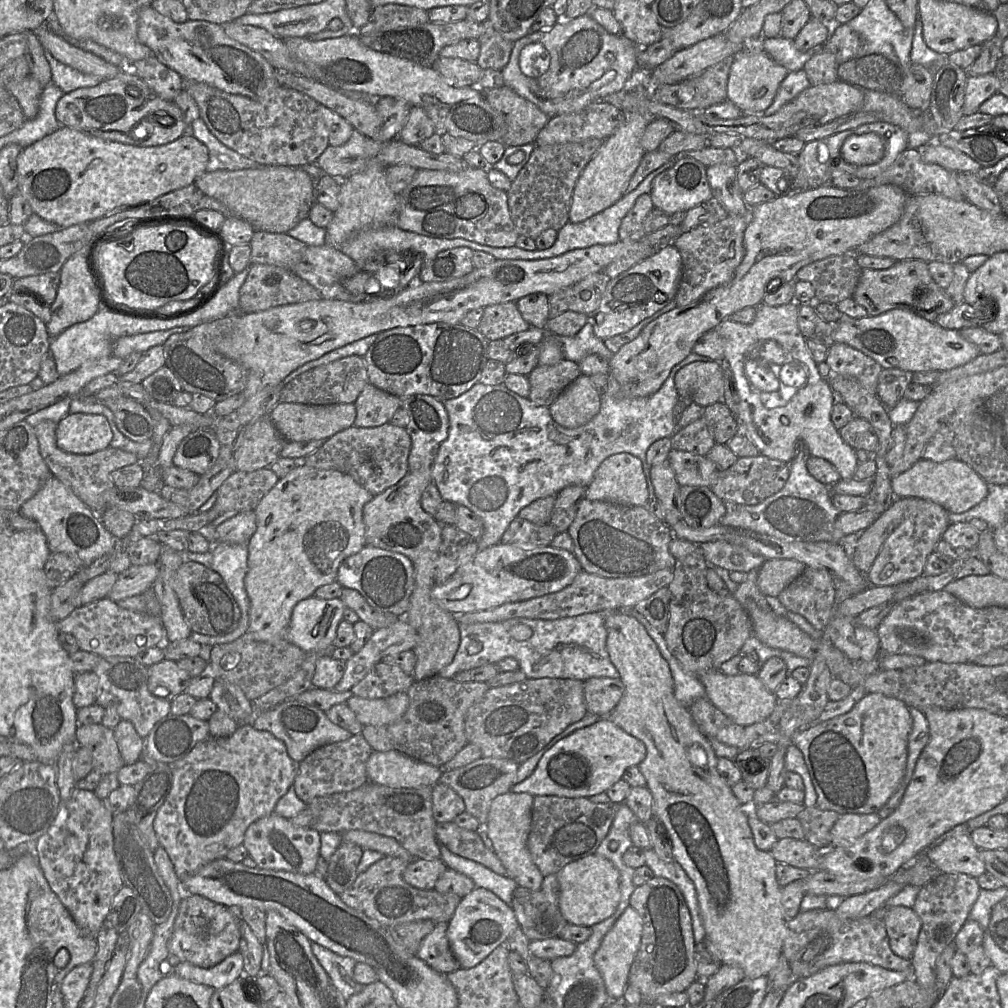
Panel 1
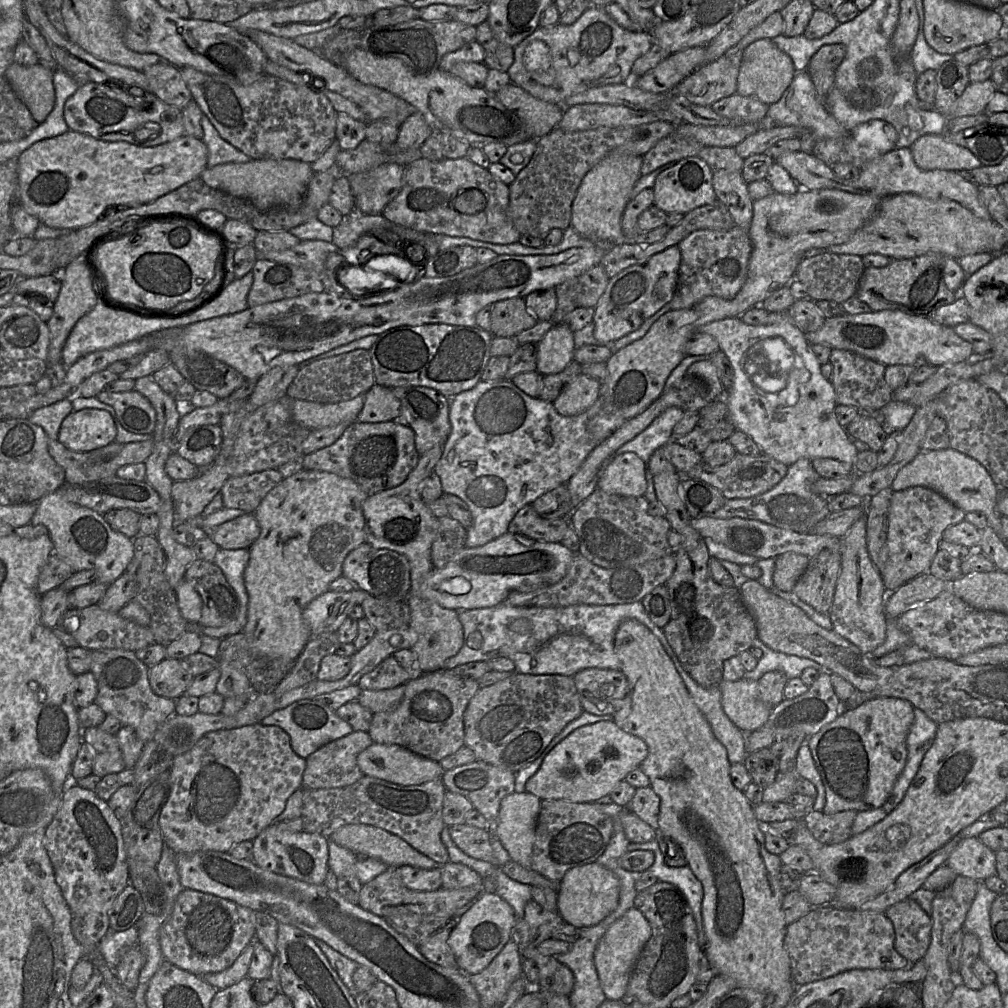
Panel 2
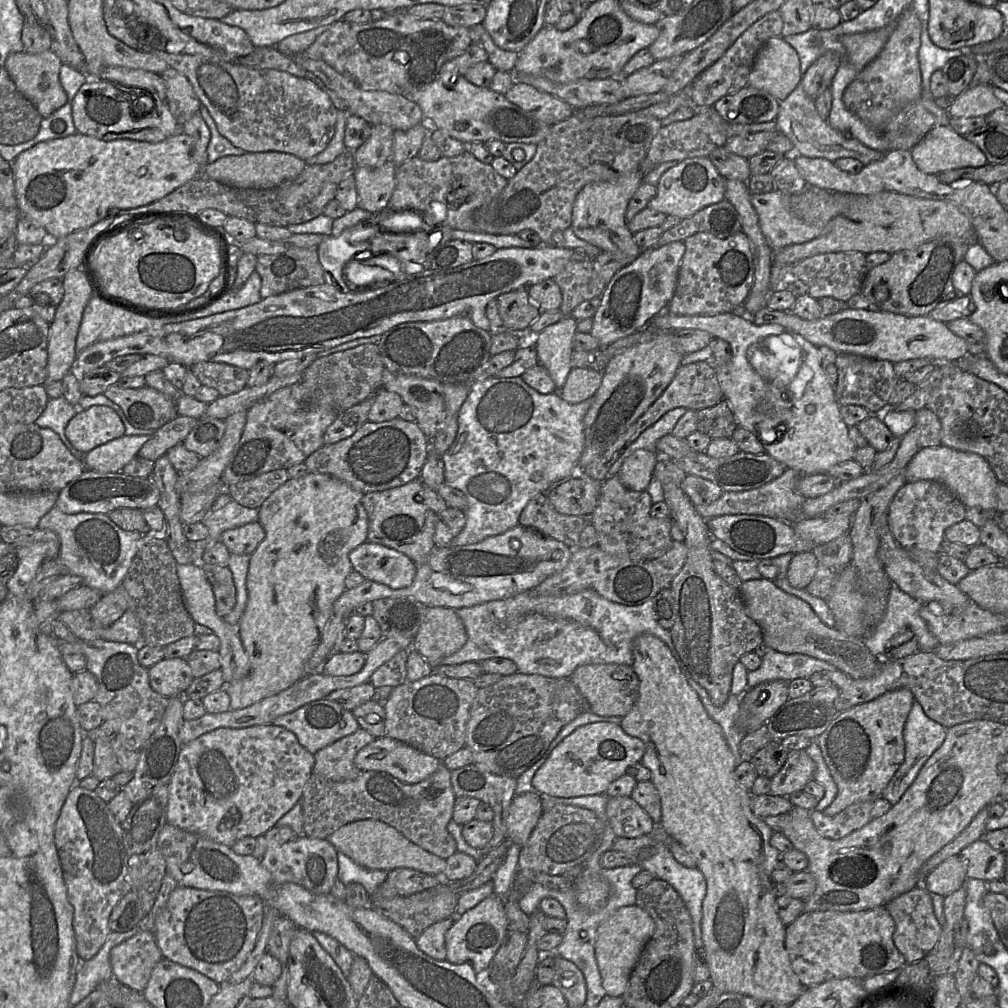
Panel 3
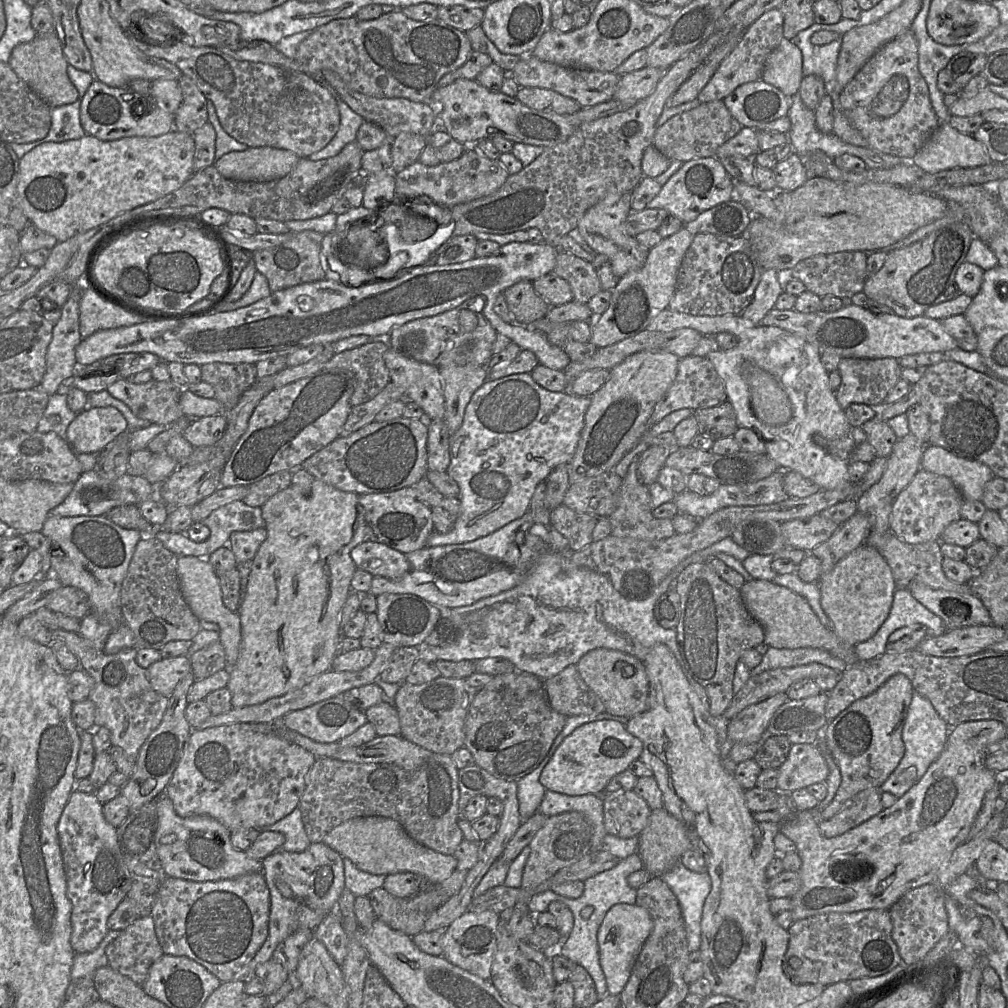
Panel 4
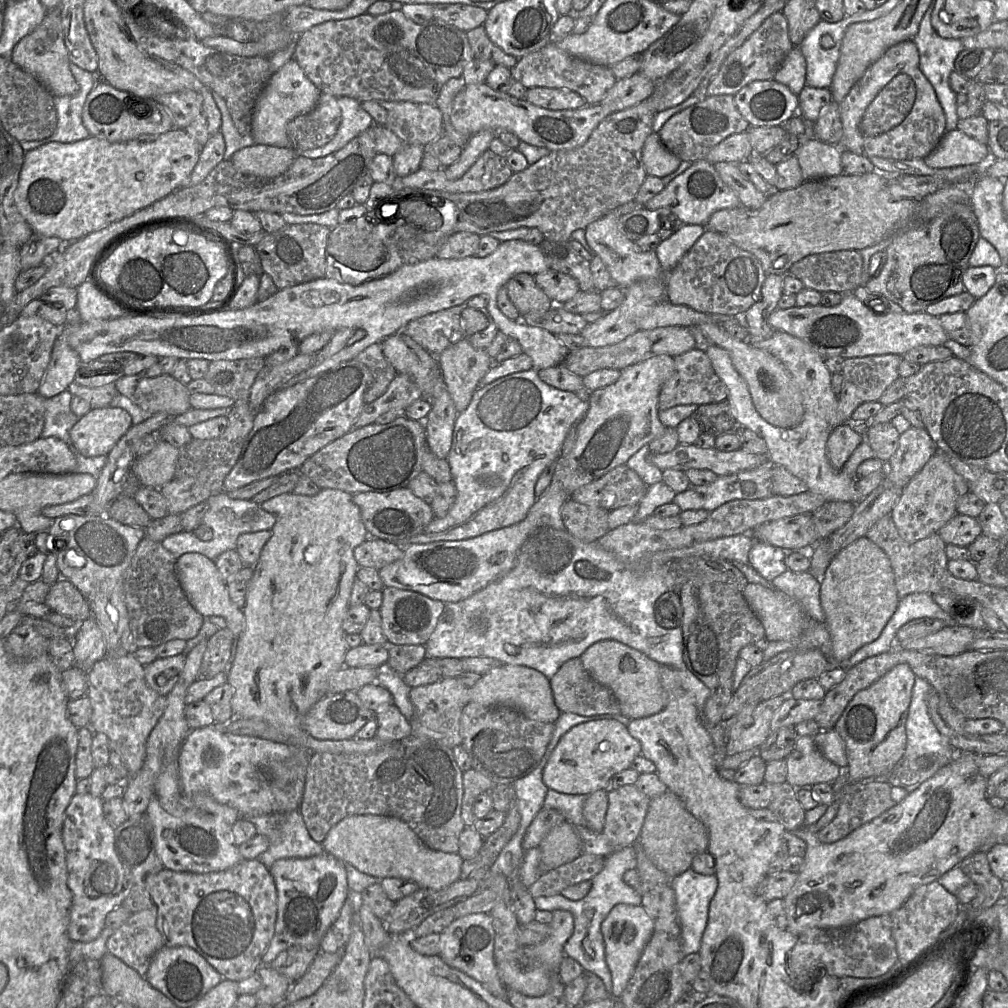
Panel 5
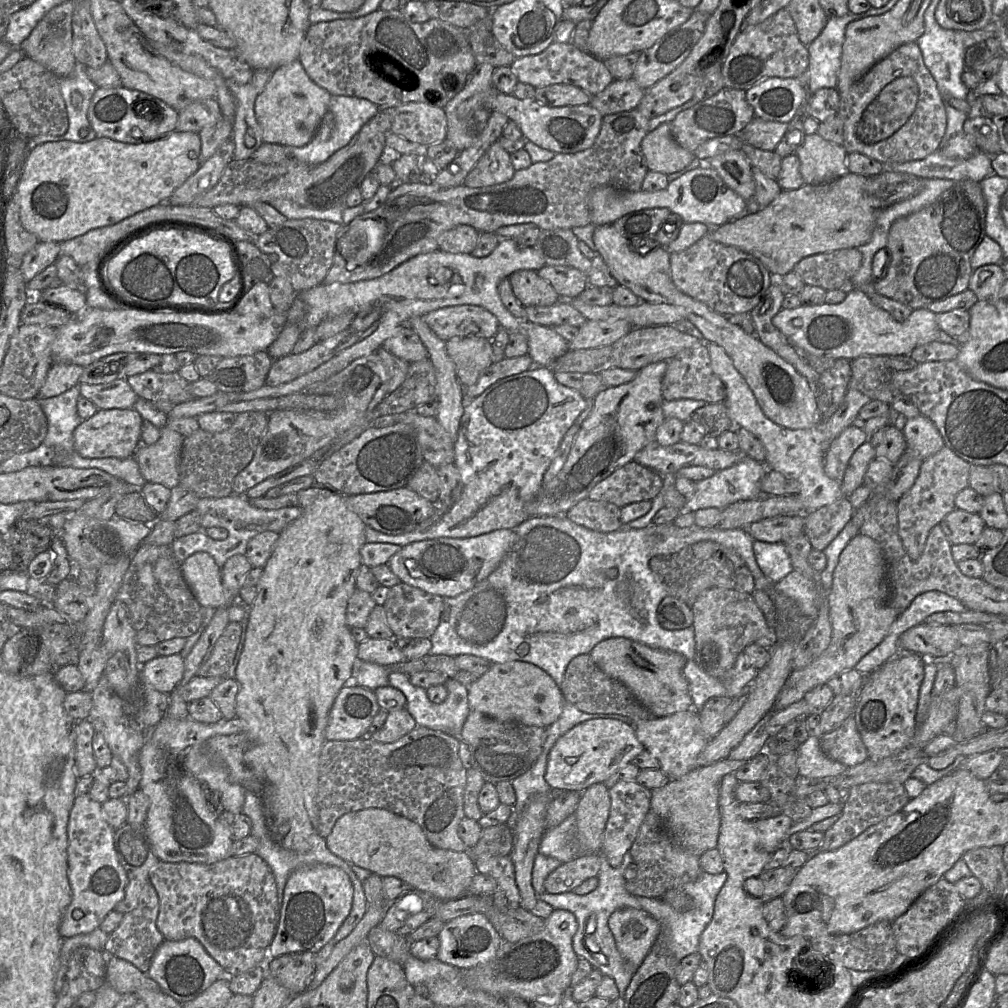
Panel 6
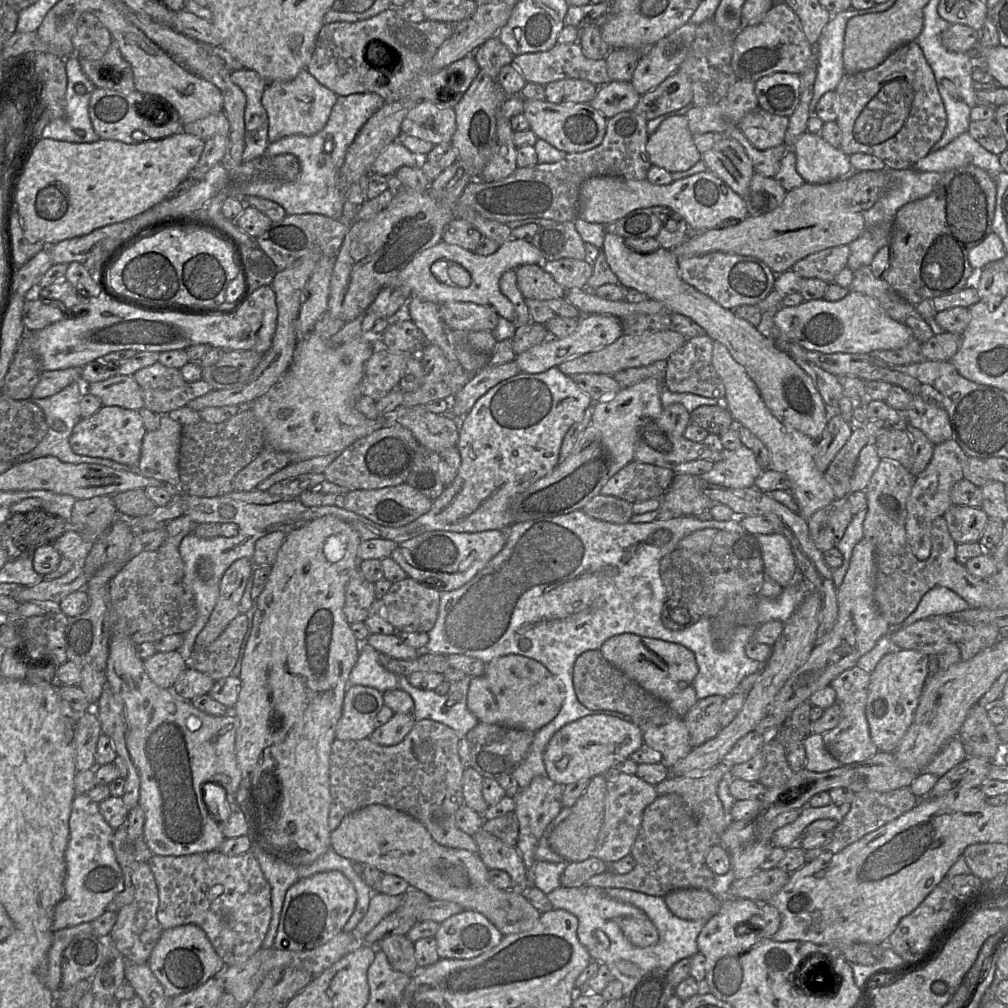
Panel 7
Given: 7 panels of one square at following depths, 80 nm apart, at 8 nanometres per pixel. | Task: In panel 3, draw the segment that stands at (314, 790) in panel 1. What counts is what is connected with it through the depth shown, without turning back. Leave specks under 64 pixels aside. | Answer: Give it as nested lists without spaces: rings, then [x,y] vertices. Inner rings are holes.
[[[359,728],[314,754],[312,773],[317,777],[336,782],[354,780],[361,773],[354,764],[357,752],[375,739],[368,731]]]

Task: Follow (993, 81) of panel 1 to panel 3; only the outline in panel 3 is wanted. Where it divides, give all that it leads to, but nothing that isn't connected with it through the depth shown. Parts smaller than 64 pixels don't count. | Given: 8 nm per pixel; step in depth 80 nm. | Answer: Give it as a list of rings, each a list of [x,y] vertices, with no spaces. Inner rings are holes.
[[[992,84],[968,87],[954,99],[948,109],[952,118],[987,116],[992,111],[1006,108],[992,91]]]

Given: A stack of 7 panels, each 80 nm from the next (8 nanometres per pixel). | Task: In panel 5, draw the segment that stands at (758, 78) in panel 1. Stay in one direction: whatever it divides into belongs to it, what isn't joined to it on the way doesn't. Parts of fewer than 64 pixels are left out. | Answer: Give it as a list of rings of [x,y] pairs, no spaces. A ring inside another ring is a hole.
[[[798,46],[787,54],[773,80],[787,86],[797,96],[806,86],[806,61]]]

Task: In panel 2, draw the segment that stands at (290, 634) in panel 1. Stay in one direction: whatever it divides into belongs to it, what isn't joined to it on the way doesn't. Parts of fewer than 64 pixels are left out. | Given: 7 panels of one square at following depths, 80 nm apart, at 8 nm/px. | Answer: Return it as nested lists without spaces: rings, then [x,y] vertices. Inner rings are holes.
[[[355,588],[347,592],[328,591],[313,599],[302,613],[311,636],[337,632],[343,621],[348,618],[350,610],[356,605],[361,605],[367,596],[371,595]]]

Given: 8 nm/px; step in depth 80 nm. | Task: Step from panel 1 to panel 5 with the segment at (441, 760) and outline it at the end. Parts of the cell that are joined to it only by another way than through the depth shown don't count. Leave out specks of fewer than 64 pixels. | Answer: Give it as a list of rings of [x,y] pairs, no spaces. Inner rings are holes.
[[[442,678],[433,684],[412,687],[409,699],[414,710],[414,717],[410,719],[412,735],[434,739],[452,749],[462,743],[460,719],[464,707],[471,700],[469,688],[458,678]]]

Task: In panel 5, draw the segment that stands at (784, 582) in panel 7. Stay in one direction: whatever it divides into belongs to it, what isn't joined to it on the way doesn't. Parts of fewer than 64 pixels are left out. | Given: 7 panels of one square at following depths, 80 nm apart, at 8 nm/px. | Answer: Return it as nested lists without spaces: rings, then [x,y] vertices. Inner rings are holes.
[[[754,540],[749,553],[749,565],[771,582],[787,570],[784,562],[787,553],[780,547]]]

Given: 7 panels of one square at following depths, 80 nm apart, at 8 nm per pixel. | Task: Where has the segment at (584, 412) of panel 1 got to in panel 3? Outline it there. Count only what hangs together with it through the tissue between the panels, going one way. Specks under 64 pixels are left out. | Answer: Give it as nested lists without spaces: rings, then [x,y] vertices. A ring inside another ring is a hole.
[[[573,368],[564,386],[559,390],[559,394],[568,403],[580,403],[593,398],[602,383],[602,379],[603,372],[586,368]]]

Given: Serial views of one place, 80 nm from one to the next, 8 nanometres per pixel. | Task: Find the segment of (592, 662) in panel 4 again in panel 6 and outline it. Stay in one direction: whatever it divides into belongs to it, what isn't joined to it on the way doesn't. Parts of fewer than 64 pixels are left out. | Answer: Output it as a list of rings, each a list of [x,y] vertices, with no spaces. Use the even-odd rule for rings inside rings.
[[[612,637],[600,641],[589,653],[594,663],[608,676],[623,683],[653,716],[664,717],[693,708],[688,681],[683,670],[686,658],[676,652],[651,648],[645,644],[623,638]]]

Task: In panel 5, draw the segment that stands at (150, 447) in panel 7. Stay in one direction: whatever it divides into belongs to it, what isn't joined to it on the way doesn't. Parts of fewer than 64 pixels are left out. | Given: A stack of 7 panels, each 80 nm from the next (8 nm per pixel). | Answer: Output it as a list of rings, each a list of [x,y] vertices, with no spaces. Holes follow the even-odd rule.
[[[158,439],[154,449],[138,457],[133,466],[133,477],[141,486],[160,489],[174,479],[179,448]]]

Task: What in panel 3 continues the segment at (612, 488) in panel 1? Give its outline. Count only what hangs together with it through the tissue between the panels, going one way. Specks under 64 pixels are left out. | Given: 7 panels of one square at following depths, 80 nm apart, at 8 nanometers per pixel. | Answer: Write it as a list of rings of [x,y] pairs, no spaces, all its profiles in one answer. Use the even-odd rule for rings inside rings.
[[[636,450],[622,463],[617,477],[633,491],[645,491],[654,475],[655,465],[661,455],[648,450]]]

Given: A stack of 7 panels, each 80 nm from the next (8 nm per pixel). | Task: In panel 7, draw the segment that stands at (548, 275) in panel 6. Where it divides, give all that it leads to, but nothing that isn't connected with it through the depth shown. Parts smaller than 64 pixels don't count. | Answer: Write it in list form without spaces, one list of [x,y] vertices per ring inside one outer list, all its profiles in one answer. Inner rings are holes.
[[[573,258],[546,261],[542,268],[566,291],[586,288],[593,272],[592,262]]]

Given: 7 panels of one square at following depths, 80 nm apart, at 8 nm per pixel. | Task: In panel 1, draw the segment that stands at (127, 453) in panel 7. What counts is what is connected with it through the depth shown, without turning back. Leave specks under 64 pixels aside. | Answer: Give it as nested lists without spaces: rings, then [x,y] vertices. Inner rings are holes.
[[[74,413],[63,417],[56,428],[58,447],[72,454],[92,454],[110,446],[113,432],[105,416]]]

